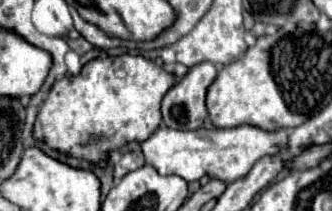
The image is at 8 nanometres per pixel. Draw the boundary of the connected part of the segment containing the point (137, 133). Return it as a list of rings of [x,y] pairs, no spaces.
[[[141,55],[97,57],[83,65],[79,75],[57,79],[43,101],[33,135],[49,147],[105,165],[105,155],[125,143],[145,141],[161,125],[161,99],[173,87],[175,75],[155,59]]]

